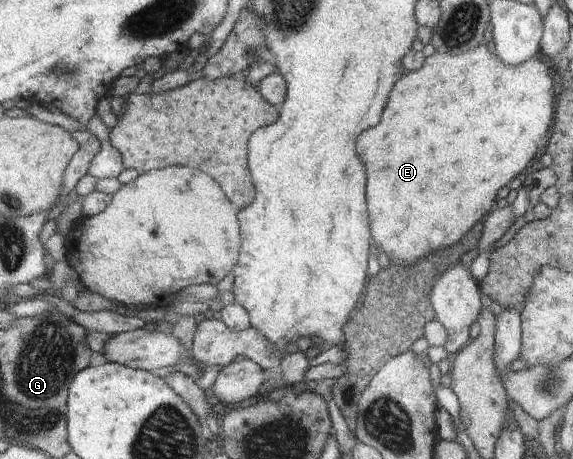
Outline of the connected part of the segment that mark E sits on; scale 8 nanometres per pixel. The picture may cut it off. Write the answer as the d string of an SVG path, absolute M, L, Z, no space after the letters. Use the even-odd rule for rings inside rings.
M479 45L471 52L465 54L443 54L435 51L426 58L425 66L421 70L403 72L401 82L393 88L393 94L389 98L389 106L385 110L385 118L379 126L369 128L365 134L361 134L357 142L357 150L361 158L365 158L365 164L369 166L369 186L367 186L367 198L369 198L369 210L371 210L371 222L373 222L373 238L377 246L381 246L389 258L401 262L401 264L415 264L423 262L431 254L441 249L448 249L456 245L466 235L471 226L481 220L491 204L495 202L495 192L505 186L515 176L521 176L525 170L529 170L533 164L537 164L537 156L546 144L548 133L553 122L553 92L555 83L553 74L543 60L529 58L517 66L503 64L487 46Z

